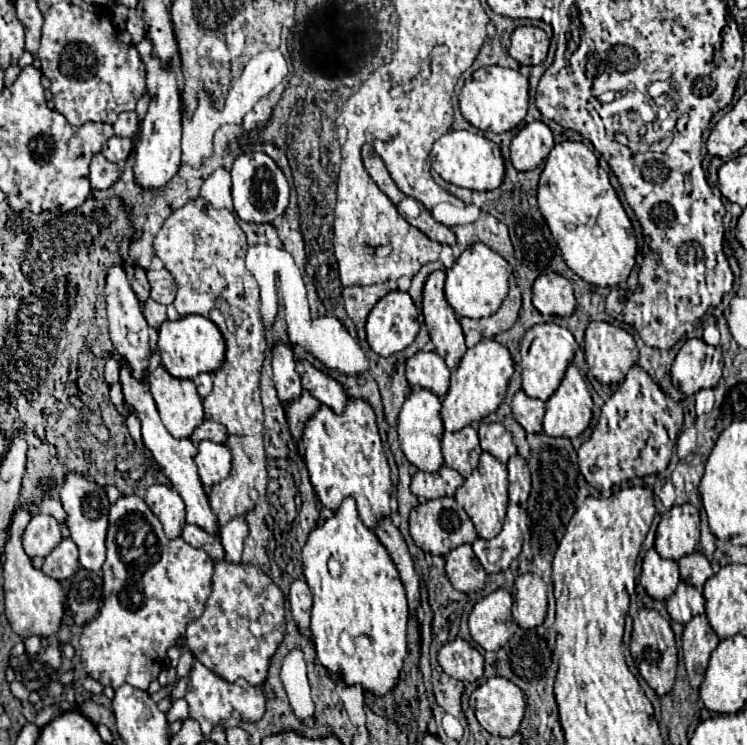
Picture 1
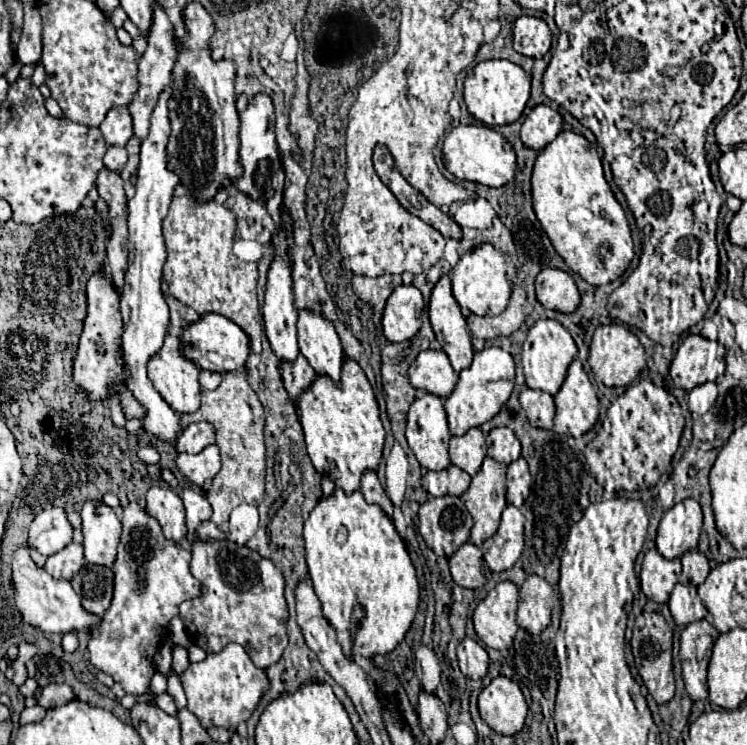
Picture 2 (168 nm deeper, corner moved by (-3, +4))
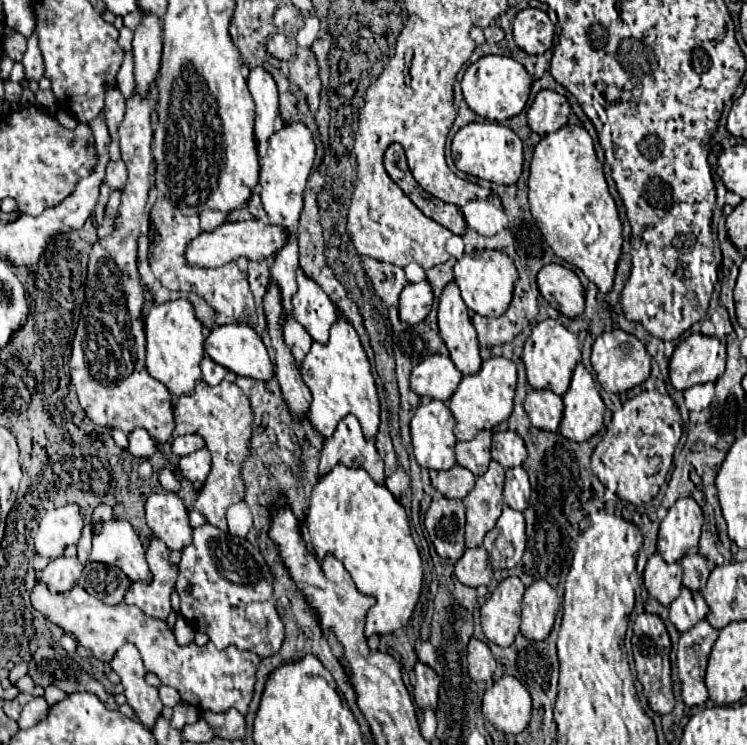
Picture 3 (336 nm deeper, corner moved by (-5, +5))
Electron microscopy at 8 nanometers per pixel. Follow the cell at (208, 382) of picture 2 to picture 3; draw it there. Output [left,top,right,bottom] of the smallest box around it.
[202,356,228,386]

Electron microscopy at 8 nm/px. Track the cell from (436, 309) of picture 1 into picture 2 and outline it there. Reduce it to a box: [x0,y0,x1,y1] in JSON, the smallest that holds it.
[428,275,474,371]

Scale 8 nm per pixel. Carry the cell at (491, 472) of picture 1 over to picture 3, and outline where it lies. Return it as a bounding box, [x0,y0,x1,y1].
[464,462,504,548]

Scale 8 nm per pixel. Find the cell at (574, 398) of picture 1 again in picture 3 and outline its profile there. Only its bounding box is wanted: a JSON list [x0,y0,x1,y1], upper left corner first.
[560,364,604,442]

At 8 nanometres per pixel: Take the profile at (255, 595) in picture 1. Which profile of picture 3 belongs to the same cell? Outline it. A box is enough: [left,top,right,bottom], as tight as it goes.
[176,524,284,658]

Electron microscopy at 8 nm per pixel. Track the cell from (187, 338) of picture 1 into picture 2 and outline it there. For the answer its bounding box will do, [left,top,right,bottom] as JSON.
[180,313,250,373]

